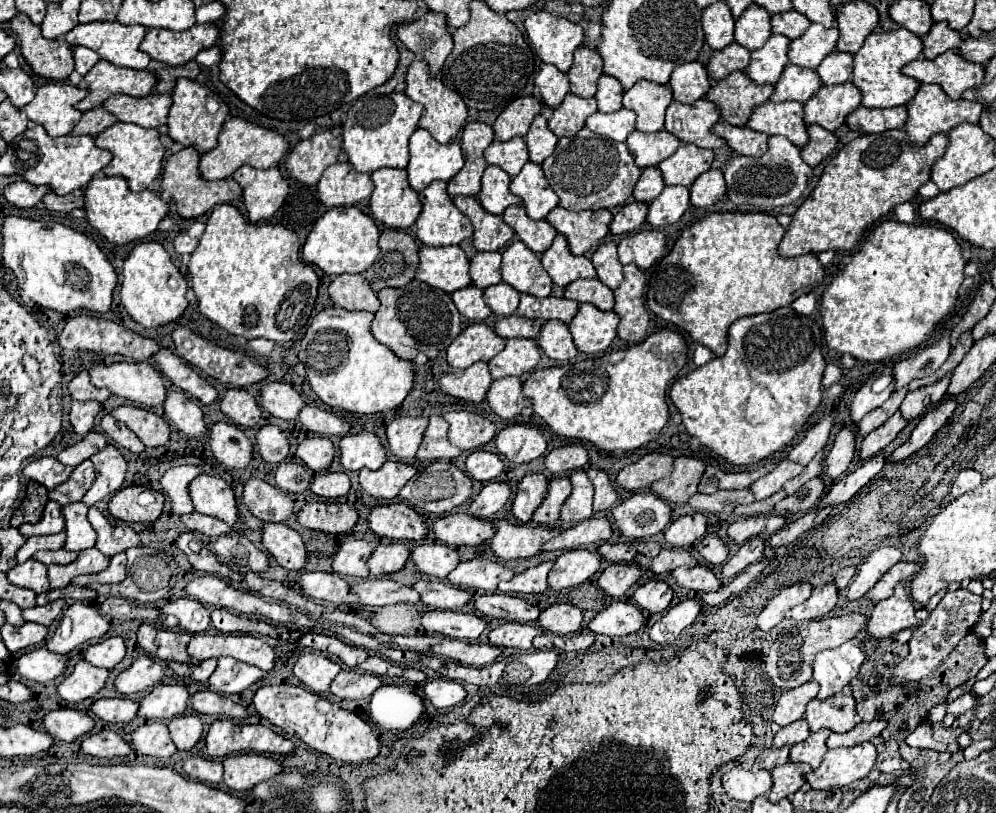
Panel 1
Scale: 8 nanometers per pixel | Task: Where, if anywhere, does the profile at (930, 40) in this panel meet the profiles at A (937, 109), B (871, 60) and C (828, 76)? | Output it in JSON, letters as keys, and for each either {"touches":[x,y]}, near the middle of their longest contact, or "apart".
{"A":"apart","B":{"touches":[923,47]},"C":"apart"}

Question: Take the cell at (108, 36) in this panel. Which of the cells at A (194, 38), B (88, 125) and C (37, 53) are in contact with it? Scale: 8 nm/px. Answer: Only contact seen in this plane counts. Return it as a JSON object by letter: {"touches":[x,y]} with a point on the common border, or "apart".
{"A":{"touches":[141,43]},"B":"apart","C":{"touches":[67,41]}}

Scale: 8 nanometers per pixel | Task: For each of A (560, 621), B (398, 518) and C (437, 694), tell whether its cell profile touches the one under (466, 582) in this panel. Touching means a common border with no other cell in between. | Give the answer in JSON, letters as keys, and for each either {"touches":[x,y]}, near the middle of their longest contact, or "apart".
{"A":"apart","B":"apart","C":"apart"}

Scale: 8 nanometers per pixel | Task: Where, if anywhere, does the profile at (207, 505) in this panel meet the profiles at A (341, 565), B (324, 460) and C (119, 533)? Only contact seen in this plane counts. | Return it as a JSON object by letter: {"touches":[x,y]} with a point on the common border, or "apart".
{"A":"apart","B":"apart","C":"apart"}

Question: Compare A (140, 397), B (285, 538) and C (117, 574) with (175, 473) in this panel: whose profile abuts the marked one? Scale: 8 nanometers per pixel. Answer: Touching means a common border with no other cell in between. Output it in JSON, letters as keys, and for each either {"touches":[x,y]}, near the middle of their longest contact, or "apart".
{"A":"apart","B":"apart","C":"apart"}

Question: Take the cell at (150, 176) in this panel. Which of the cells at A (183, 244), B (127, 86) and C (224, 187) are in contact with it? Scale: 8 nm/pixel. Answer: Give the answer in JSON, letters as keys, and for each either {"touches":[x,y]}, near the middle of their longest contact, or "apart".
{"A":"apart","B":"apart","C":{"touches":[162,169]}}

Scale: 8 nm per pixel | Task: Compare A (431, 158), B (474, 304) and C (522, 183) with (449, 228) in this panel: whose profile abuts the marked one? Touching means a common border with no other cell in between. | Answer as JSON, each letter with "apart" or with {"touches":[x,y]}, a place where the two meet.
{"A":{"touches":[432,182]},"B":"apart","C":"apart"}

